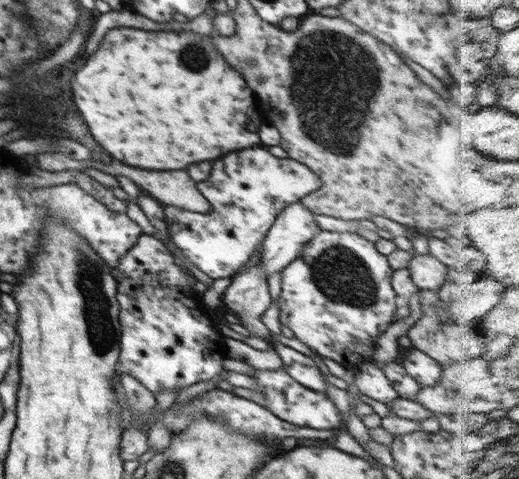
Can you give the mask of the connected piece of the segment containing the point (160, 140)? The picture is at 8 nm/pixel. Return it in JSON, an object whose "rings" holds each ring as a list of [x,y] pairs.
{"rings":[[[120,27],[120,29],[110,29],[104,35],[104,41],[100,41],[100,47],[88,57],[86,65],[72,77],[72,91],[74,91],[74,103],[78,107],[78,111],[82,113],[84,121],[88,123],[88,129],[92,133],[92,137],[118,161],[132,165],[132,167],[140,167],[140,169],[156,169],[156,171],[170,171],[170,169],[186,169],[192,163],[198,161],[210,161],[216,159],[220,155],[226,155],[230,151],[236,149],[246,149],[252,145],[258,145],[258,133],[252,133],[248,129],[244,129],[244,125],[236,119],[236,113],[242,107],[254,107],[256,97],[252,93],[252,89],[246,85],[246,81],[242,79],[242,75],[238,71],[234,71],[222,57],[222,53],[218,48],[214,47],[212,42],[213,34],[203,35],[194,31],[180,30],[178,33],[168,33],[168,31],[144,31],[144,29],[132,29],[132,27]]]}

